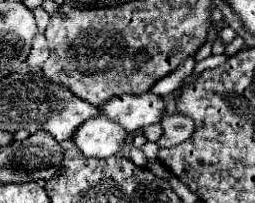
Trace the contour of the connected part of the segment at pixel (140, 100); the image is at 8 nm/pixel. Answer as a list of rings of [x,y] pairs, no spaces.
[[[147,91],[143,95],[117,95],[105,103],[101,111],[105,117],[121,123],[129,133],[135,133],[147,125],[161,123],[167,105],[163,97]]]

